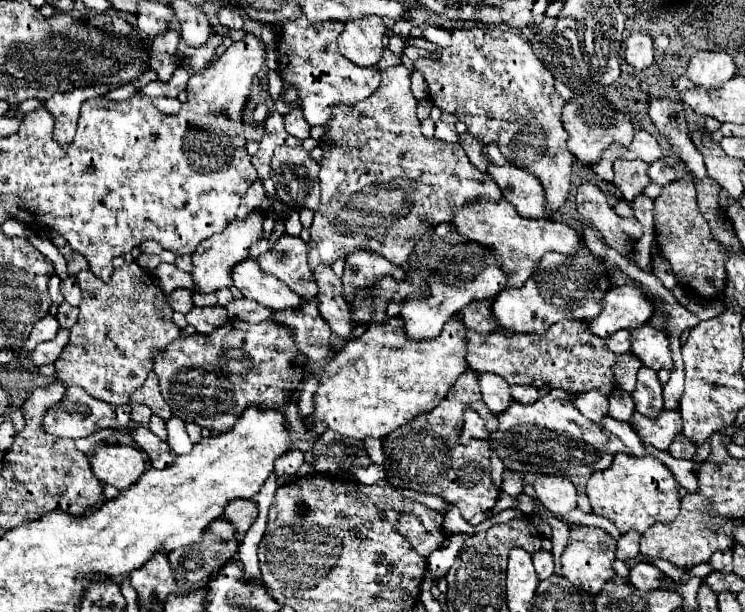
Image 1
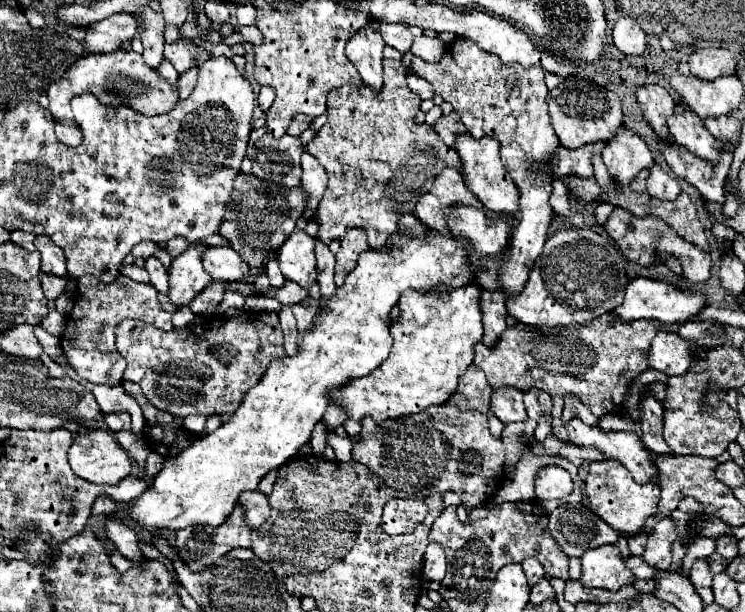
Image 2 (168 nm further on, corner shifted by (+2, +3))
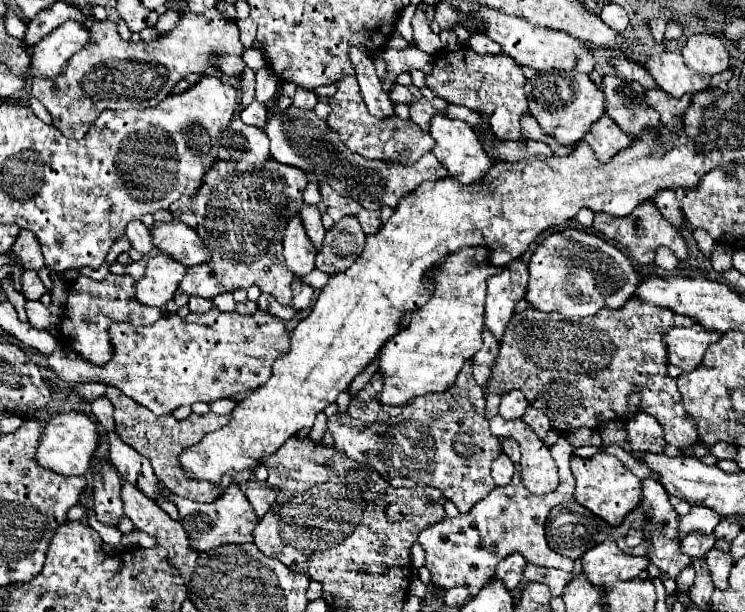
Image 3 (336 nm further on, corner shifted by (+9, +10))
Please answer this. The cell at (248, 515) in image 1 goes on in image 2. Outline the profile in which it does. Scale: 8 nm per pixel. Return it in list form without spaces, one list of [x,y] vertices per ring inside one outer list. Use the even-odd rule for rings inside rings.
[[[260,490],[252,492],[242,492],[240,496],[240,506],[246,510],[246,522],[250,528],[258,528],[264,524],[270,516],[270,502],[268,496],[262,494]]]

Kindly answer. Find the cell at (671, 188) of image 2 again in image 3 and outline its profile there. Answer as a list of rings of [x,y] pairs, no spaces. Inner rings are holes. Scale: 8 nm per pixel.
[[[661,189],[657,193],[657,197],[653,199],[653,203],[657,203],[659,211],[663,213],[663,217],[667,217],[669,221],[673,221],[677,227],[681,227],[681,207],[677,201],[677,195],[673,189]]]

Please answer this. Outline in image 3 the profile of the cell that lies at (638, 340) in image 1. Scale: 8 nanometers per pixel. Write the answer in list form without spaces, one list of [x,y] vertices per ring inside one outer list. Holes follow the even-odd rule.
[[[693,323],[691,327],[671,327],[663,333],[667,345],[667,361],[677,365],[681,371],[693,371],[707,347],[715,343],[721,335],[717,331],[707,331],[703,325]]]

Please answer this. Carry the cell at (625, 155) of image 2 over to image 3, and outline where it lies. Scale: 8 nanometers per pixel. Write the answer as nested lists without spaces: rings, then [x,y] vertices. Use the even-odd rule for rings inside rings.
[[[603,115],[601,119],[597,119],[591,127],[591,131],[585,135],[585,143],[595,151],[595,155],[607,163],[609,159],[613,159],[621,149],[631,147],[633,139],[629,135],[625,135],[619,125]]]

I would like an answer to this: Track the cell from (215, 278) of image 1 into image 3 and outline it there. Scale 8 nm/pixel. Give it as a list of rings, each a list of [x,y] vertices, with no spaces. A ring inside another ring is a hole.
[[[169,255],[151,257],[143,279],[137,281],[137,299],[145,305],[165,307],[165,303],[173,299],[185,273],[187,267]]]

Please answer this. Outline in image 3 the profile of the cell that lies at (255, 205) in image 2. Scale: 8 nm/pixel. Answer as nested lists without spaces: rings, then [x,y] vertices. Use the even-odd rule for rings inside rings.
[[[237,159],[215,161],[213,169],[205,175],[201,193],[197,193],[193,201],[181,197],[171,209],[173,217],[193,227],[213,253],[209,265],[197,265],[197,269],[189,267],[179,289],[187,295],[213,299],[225,291],[259,285],[263,293],[273,295],[281,305],[289,305],[293,299],[293,273],[289,273],[283,261],[281,237],[285,221],[297,215],[303,205],[305,185],[307,175],[301,169],[277,161],[269,161],[269,165],[247,165]]]

